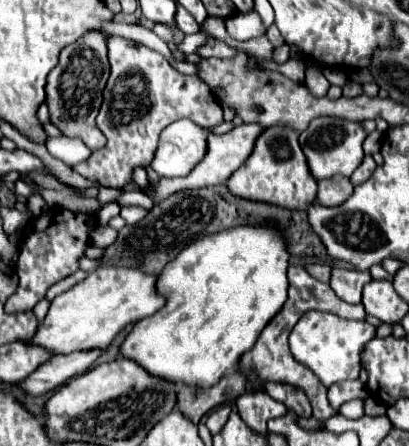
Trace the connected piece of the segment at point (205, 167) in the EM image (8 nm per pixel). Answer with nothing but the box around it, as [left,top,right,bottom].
[142,125,262,203]

